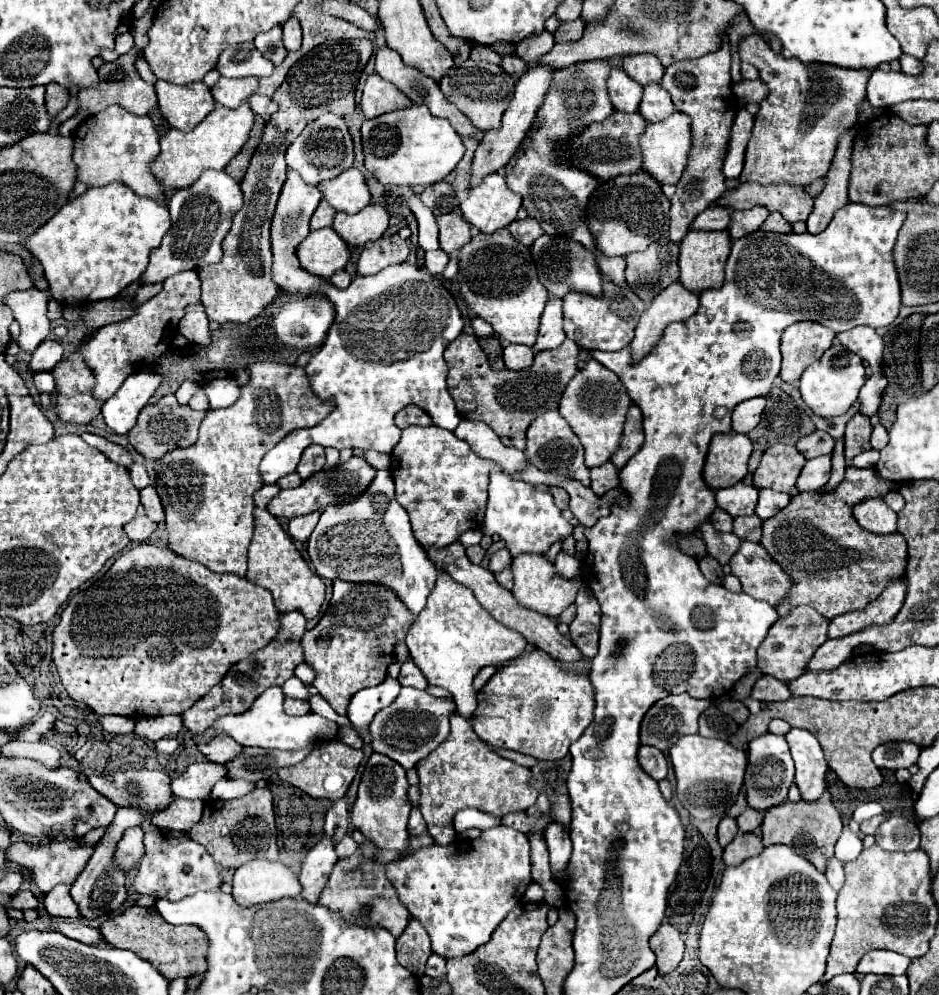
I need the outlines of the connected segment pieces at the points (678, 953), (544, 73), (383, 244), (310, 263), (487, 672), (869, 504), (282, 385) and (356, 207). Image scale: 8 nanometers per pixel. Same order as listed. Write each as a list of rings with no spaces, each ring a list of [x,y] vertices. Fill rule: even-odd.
[[[661,924],[661,928],[651,936],[649,940],[651,950],[657,956],[657,970],[661,976],[669,974],[671,970],[675,970],[683,958],[683,950],[685,944],[681,940],[681,934],[675,926],[671,924]]]
[[[535,64],[531,66],[517,82],[515,86],[515,94],[513,94],[513,100],[509,104],[509,108],[505,110],[503,114],[503,124],[501,128],[497,130],[487,130],[483,140],[479,142],[479,148],[475,152],[475,160],[473,160],[473,172],[471,172],[471,186],[479,184],[479,180],[483,180],[487,174],[493,174],[497,172],[499,168],[503,168],[509,158],[513,156],[513,152],[519,148],[523,136],[527,134],[527,130],[531,128],[535,116],[537,116],[537,108],[543,104],[545,100],[545,94],[551,86],[551,80],[553,80],[553,72],[555,68],[547,68],[545,64]]]
[[[397,234],[389,238],[379,238],[375,242],[367,242],[357,262],[357,274],[373,276],[391,264],[405,262],[407,256],[409,256],[409,246]]]
[[[333,228],[311,230],[297,246],[301,266],[319,278],[329,280],[337,270],[343,270],[349,260],[349,248]]]
[[[493,666],[483,668],[483,670],[475,676],[475,680],[473,680],[473,690],[481,690],[481,688],[487,684],[487,680],[493,676],[493,672],[495,672],[495,668],[493,668]]]
[[[879,498],[859,502],[853,508],[855,520],[873,534],[895,534],[897,532],[897,514]]]
[[[255,360],[255,364],[247,364],[247,374],[249,382],[241,386],[239,400],[225,410],[207,414],[193,446],[169,452],[155,462],[155,488],[167,514],[167,530],[173,552],[183,558],[203,562],[213,572],[237,576],[245,576],[247,572],[247,548],[253,538],[253,492],[263,486],[257,470],[261,458],[289,432],[319,424],[333,410],[333,400],[321,400],[315,396],[305,368],[297,364]]]
[[[357,168],[341,172],[337,178],[317,184],[323,198],[339,212],[357,214],[367,204],[371,204],[371,194],[365,182],[365,176]]]

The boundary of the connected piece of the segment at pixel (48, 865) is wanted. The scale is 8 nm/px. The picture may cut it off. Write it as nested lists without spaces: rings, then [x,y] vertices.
[[[61,836],[53,838],[51,844],[47,846],[31,846],[31,844],[25,844],[25,842],[17,842],[17,844],[11,844],[5,852],[5,858],[9,862],[15,862],[23,868],[27,868],[33,878],[35,878],[35,884],[39,886],[41,892],[49,892],[53,890],[59,882],[65,882],[65,884],[73,884],[77,874],[85,868],[89,856],[93,854],[94,846],[79,846],[79,840],[63,840]]]

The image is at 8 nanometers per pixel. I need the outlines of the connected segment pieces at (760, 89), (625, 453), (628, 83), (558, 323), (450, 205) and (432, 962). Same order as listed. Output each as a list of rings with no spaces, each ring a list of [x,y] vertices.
[[[743,80],[741,84],[733,86],[733,92],[745,102],[761,102],[767,98],[769,88],[763,80]]]
[[[631,404],[629,406],[629,412],[627,412],[627,420],[625,420],[625,430],[623,430],[623,436],[621,436],[621,444],[617,448],[617,452],[611,456],[611,462],[615,464],[617,470],[621,470],[627,460],[631,456],[635,456],[643,444],[643,428],[641,428],[641,410],[637,404]]]
[[[613,66],[607,78],[607,92],[615,110],[637,112],[643,86],[637,84],[633,78],[629,78],[621,66]]]
[[[549,298],[545,312],[541,316],[541,326],[539,326],[539,336],[533,346],[535,352],[557,348],[565,340],[565,330],[563,330],[563,304],[559,298]]]
[[[445,180],[443,182],[435,182],[431,186],[425,186],[425,190],[421,192],[421,202],[427,208],[431,208],[431,212],[435,216],[459,210],[459,200],[455,196],[455,190]]]
[[[431,954],[429,960],[427,960],[427,970],[425,970],[427,976],[431,978],[441,978],[445,976],[445,958],[441,958],[439,954]]]

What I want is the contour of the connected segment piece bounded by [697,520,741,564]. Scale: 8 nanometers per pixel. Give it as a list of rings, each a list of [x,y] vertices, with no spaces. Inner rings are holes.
[[[705,520],[697,530],[699,530],[699,534],[701,534],[701,538],[703,538],[705,546],[707,546],[709,556],[717,558],[721,564],[727,564],[729,558],[731,558],[731,556],[737,552],[737,548],[739,548],[739,542],[741,542],[741,540],[739,540],[735,534],[721,534],[721,532],[717,532],[717,530],[711,526],[709,520]]]

